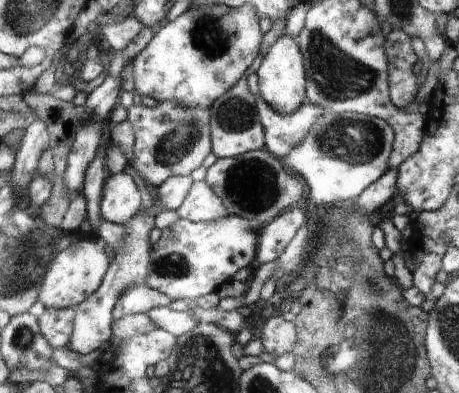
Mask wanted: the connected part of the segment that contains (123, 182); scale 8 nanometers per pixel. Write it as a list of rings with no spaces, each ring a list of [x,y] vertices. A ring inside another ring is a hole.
[[[125,172],[108,174],[100,201],[101,218],[124,225],[141,207],[141,193],[134,179]]]

